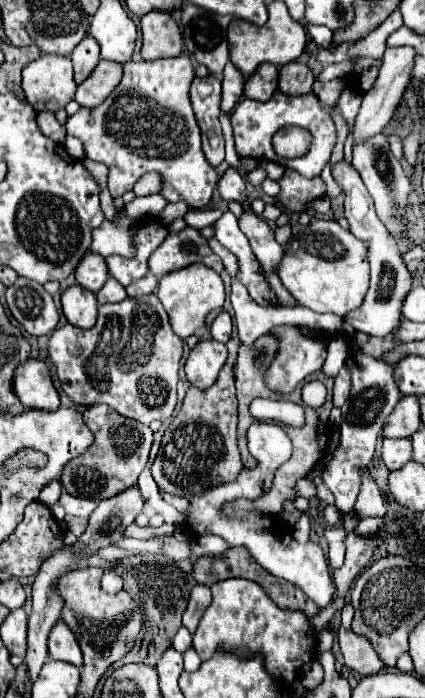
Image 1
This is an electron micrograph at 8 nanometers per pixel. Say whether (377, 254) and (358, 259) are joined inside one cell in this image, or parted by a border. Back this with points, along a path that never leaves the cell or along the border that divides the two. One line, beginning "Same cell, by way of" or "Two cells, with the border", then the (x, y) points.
Two cells, with the border (344, 318), (348, 312), (357, 310), (362, 306), (369, 290), (371, 278), (367, 243), (363, 243), (363, 240), (358, 240), (350, 230)

